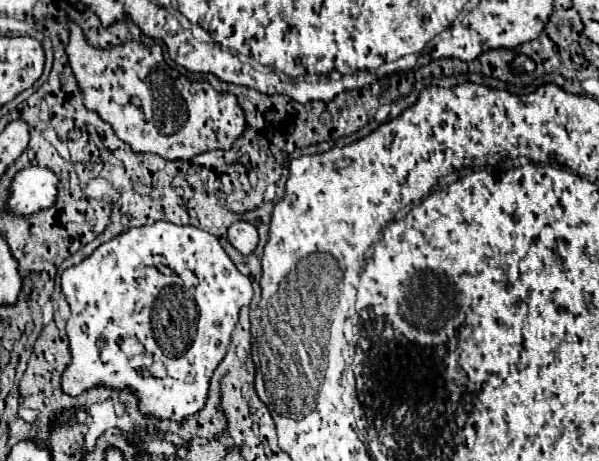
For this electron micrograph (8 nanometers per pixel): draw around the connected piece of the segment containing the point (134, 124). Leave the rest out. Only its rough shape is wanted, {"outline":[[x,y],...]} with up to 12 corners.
{"outline":[[69,22],[85,108],[133,152],[229,150],[237,98],[167,66],[159,44],[103,50]]}

